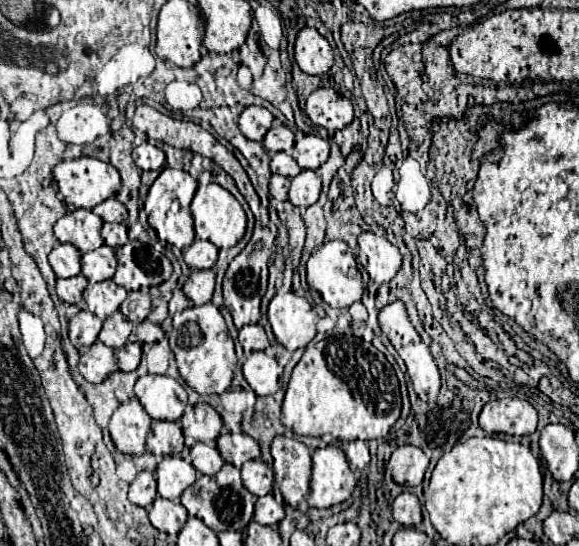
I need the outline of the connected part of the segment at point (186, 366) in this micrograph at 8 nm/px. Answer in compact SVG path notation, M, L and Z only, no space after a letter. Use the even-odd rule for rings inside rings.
M209 302L203 306L185 308L183 312L175 314L169 344L175 354L181 378L197 394L223 394L229 388L237 368L237 355L233 338L229 336L227 324L217 306Z

